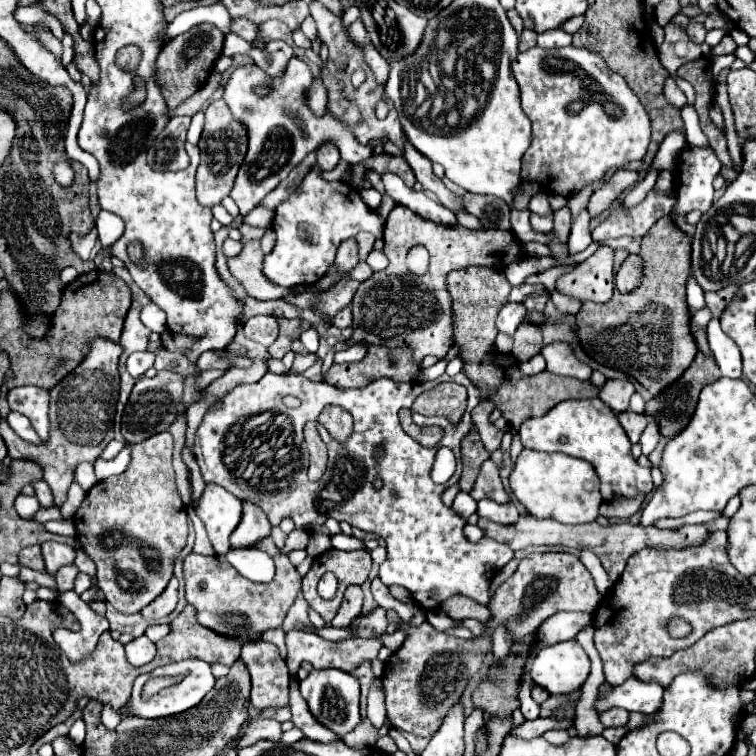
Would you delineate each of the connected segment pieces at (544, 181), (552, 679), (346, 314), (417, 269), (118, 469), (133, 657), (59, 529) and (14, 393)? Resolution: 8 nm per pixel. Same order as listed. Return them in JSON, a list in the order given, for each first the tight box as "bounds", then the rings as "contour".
[{"bounds":[514,45,650,197],"contour":[[[574,45],[562,49],[532,47],[518,53],[514,59],[514,77],[522,93],[522,109],[532,121],[532,143],[522,157],[520,171],[524,181],[538,183],[546,193],[572,197],[594,181],[602,181],[608,169],[620,169],[646,155],[650,143],[650,119],[628,83],[612,73],[596,53],[588,53],[588,49],[578,49]]]},{"bounds":[532,639,590,695],"contour":[[[576,639],[542,649],[532,665],[532,679],[552,695],[568,695],[582,687],[590,673],[590,659]]]},{"bounds":[332,307,352,329],"contour":[[[350,307],[342,309],[342,311],[334,317],[332,323],[334,323],[338,329],[346,329],[346,327],[350,327],[350,325],[352,325],[352,311],[350,311]]]},{"bounds":[408,245,430,275],"contour":[[[416,245],[412,251],[408,251],[408,271],[412,275],[422,275],[424,271],[428,271],[428,261],[430,261],[430,255],[428,251],[420,245]]]},{"bounds":[94,445,130,479],"contour":[[[126,445],[114,459],[110,459],[110,461],[98,459],[98,461],[94,463],[96,477],[98,477],[98,479],[106,479],[106,477],[112,477],[112,475],[120,475],[120,473],[126,471],[128,463],[130,463],[130,447]]]},{"bounds":[126,635,156,667],"contour":[[[146,635],[136,637],[134,641],[126,643],[126,657],[134,667],[146,665],[148,661],[154,659],[154,655],[156,655],[156,645]]]},{"bounds":[44,519,76,537],"contour":[[[72,519],[55,521],[50,520],[44,523],[44,527],[46,527],[46,531],[51,533],[58,533],[58,535],[67,536],[67,537],[75,537],[76,536],[76,528],[74,525],[74,521]]]},{"bounds":[8,387,50,437],"contour":[[[16,387],[8,391],[10,411],[20,411],[22,415],[26,415],[32,421],[36,433],[46,433],[46,437],[48,437],[48,399],[50,399],[48,391],[40,387]]]}]

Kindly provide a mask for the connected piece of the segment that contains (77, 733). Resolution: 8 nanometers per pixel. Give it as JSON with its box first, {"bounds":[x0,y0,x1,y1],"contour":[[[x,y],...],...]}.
{"bounds":[69,719,86,746],"contour":[[[78,719],[69,731],[69,737],[74,741],[76,746],[81,746],[84,743],[86,736],[86,727],[82,719]]]}

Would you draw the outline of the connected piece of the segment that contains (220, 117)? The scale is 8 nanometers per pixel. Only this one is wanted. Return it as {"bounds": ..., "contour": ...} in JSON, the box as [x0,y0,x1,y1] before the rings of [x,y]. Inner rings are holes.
{"bounds":[196,99,248,207],"contour":[[[222,99],[210,103],[210,107],[206,109],[204,131],[202,131],[202,137],[200,137],[200,143],[198,143],[202,161],[200,161],[198,171],[196,171],[196,197],[198,197],[200,205],[214,207],[224,197],[230,195],[234,179],[236,179],[236,173],[238,173],[240,163],[244,159],[244,153],[248,149],[246,143],[248,143],[248,137],[244,133],[244,125],[240,125],[230,115],[230,109],[226,107],[226,103]]]}

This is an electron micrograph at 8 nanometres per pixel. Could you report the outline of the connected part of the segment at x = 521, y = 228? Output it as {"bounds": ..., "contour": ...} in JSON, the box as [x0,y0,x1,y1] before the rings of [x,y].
{"bounds":[512,209,550,243],"contour":[[[512,209],[512,231],[514,235],[522,241],[522,243],[528,243],[528,241],[540,241],[540,243],[548,243],[550,237],[548,235],[540,235],[540,233],[534,233],[530,229],[530,223],[528,223],[528,217],[530,217],[530,211],[524,209],[524,211],[516,211]]]}

